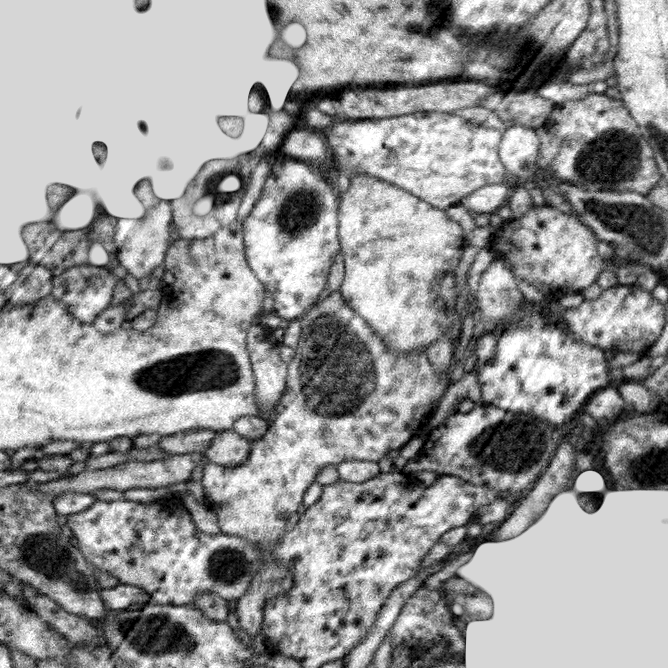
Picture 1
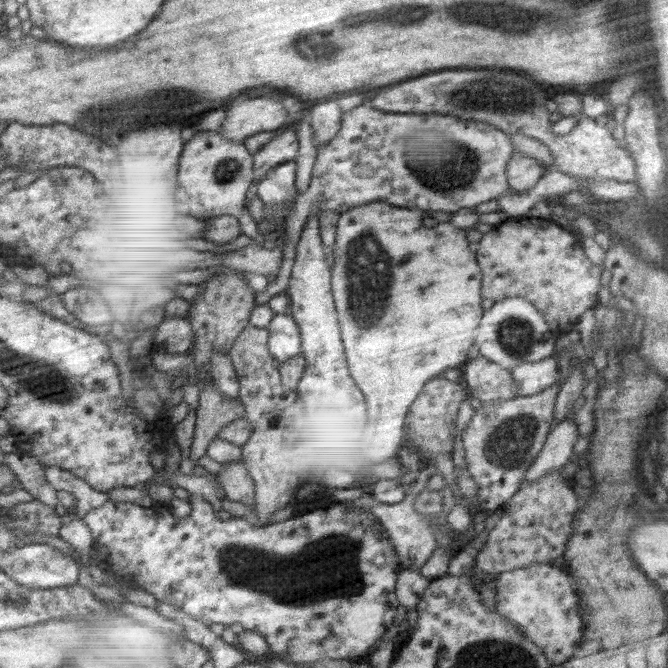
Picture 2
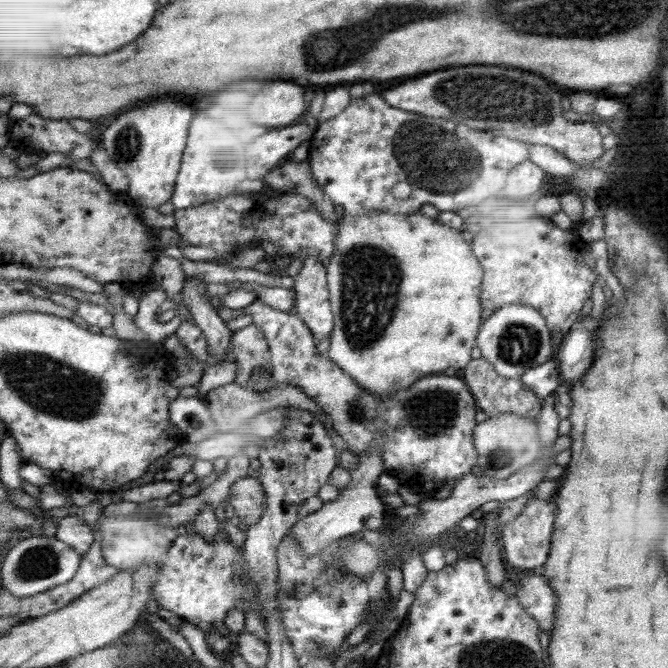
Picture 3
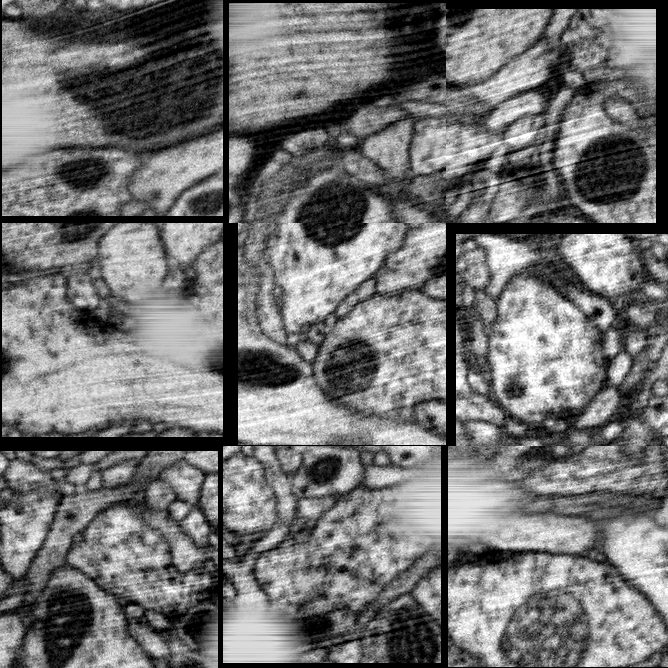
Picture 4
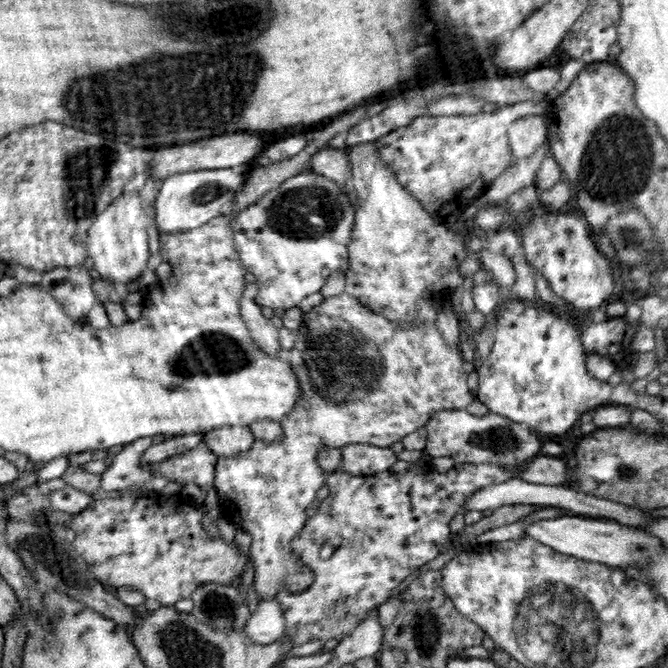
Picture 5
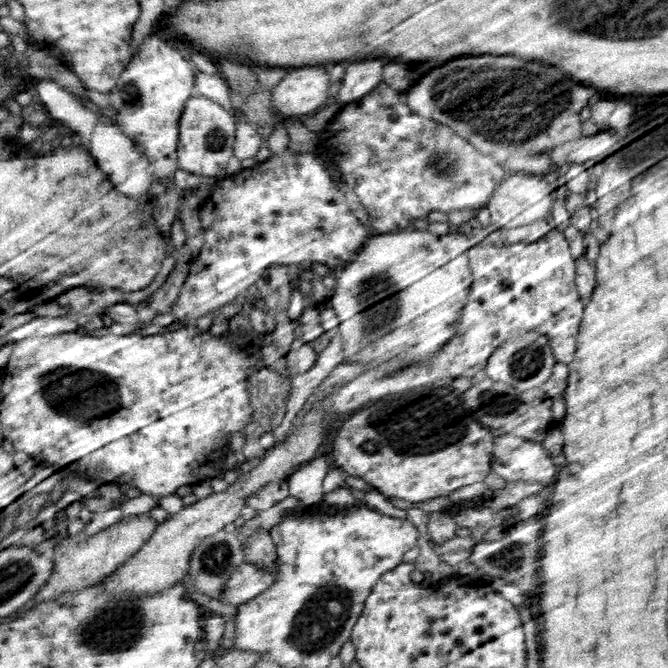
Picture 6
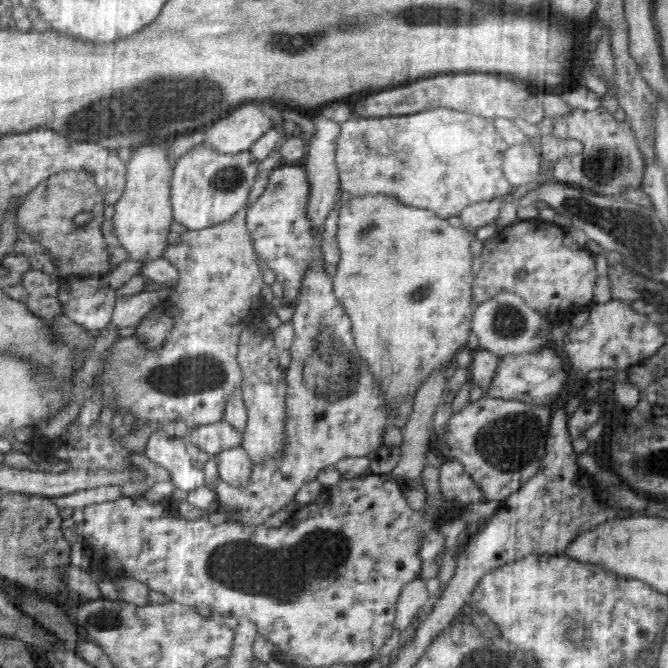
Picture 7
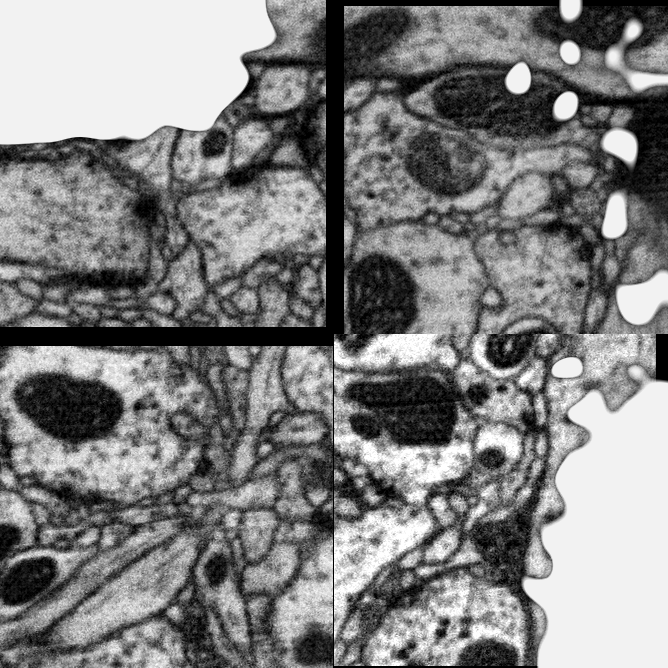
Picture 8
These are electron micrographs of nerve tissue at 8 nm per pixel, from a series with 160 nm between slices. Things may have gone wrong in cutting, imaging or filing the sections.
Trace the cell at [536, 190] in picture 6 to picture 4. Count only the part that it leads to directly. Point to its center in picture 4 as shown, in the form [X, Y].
[520, 134]

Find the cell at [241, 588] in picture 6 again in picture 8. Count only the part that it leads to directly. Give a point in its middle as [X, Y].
[274, 572]

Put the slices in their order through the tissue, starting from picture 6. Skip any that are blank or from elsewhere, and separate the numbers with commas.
6, 8, 3, 2, 7, 1, 5, 4

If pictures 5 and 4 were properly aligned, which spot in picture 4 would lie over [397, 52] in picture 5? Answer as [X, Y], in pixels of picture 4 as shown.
[416, 51]

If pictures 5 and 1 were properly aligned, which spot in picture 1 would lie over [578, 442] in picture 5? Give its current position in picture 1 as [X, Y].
[591, 432]

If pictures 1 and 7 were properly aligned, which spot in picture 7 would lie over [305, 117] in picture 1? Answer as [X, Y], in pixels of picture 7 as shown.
[310, 131]

